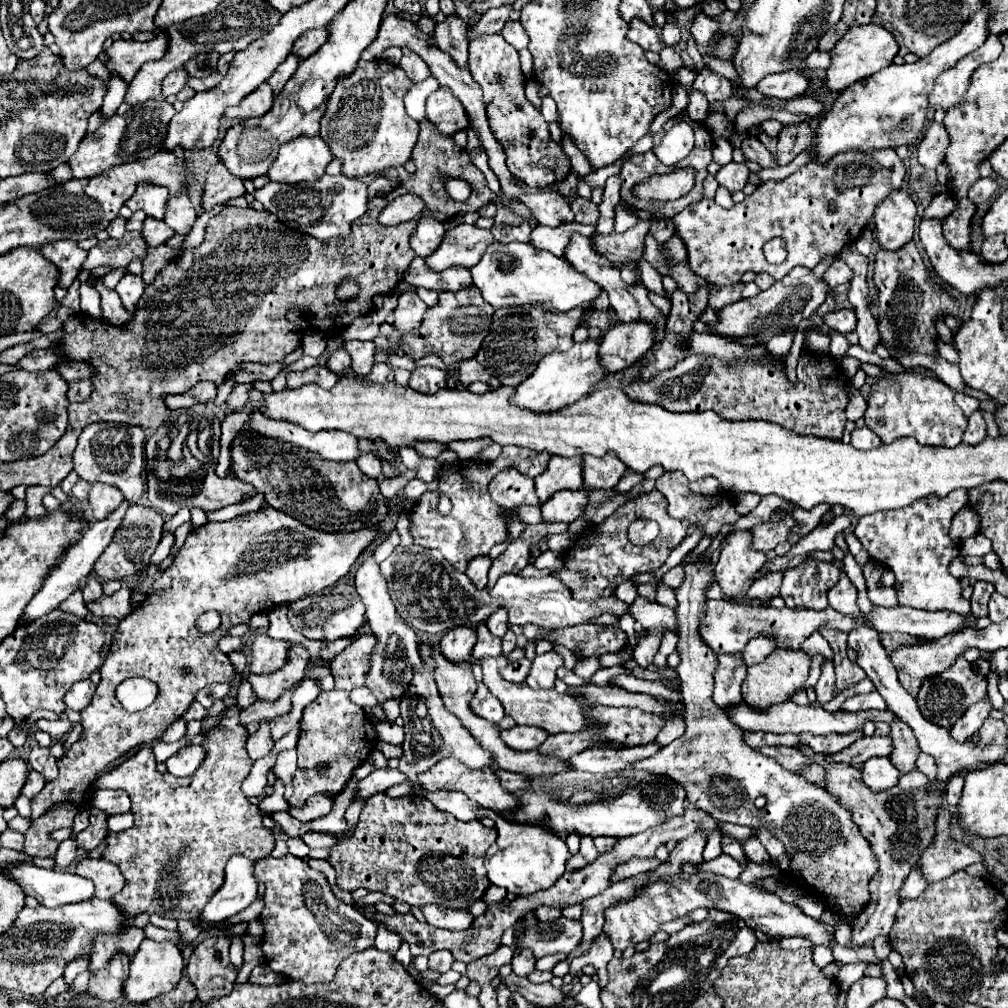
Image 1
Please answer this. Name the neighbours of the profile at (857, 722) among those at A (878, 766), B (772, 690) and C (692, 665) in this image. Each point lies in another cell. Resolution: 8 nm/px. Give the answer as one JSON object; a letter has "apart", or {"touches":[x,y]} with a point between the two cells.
{"A":"apart","B":{"touches":[764,707]},"C":{"touches":[730,721]}}

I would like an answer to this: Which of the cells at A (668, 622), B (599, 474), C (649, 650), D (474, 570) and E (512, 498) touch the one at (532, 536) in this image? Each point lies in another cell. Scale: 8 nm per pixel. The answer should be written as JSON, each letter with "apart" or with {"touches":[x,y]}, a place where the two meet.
{"A":{"touches":[499,576]},"B":"apart","C":"apart","D":{"touches":[488,573]},"E":"apart"}

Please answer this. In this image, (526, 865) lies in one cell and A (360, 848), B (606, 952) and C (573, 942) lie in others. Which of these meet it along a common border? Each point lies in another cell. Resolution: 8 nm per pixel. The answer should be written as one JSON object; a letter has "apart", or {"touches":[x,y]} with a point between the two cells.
{"A":{"touches":[494,841]},"B":"apart","C":"apart"}

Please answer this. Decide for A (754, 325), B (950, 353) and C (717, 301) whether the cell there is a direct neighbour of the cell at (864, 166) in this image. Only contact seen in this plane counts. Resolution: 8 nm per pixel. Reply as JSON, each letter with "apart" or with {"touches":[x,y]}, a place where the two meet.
{"A":{"touches":[792,269]},"B":"apart","C":{"touches":[729,285]}}

